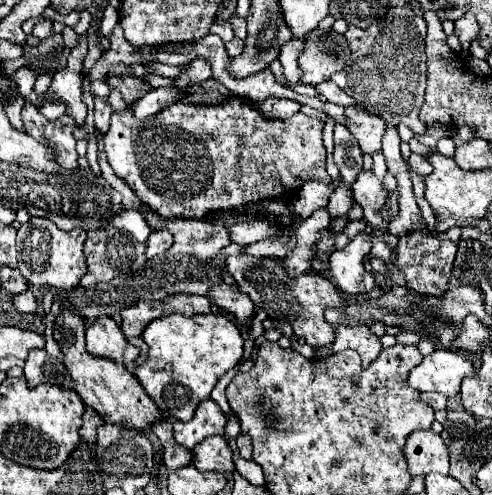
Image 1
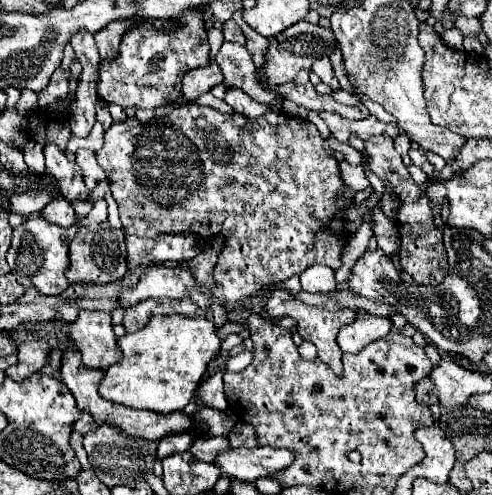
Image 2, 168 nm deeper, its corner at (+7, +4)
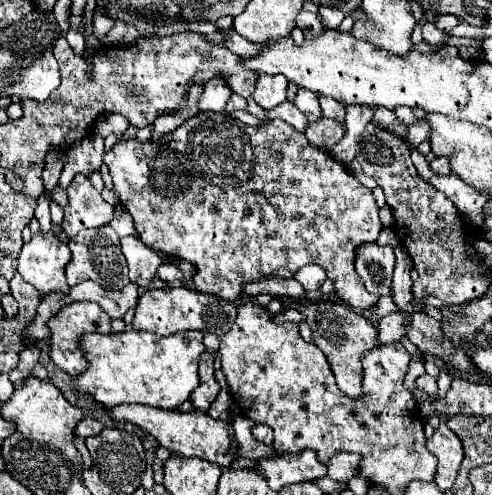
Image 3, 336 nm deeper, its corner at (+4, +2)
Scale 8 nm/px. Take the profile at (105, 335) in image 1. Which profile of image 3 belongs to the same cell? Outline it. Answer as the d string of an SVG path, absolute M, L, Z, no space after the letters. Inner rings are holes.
M72 302L72 304L68 304L66 308L60 310L60 314L50 318L48 326L52 330L52 336L50 336L50 340L52 340L50 358L52 358L52 362L58 368L66 370L72 376L80 374L80 370L84 370L84 366L88 364L88 358L84 358L84 352L78 346L80 338L86 332L100 332L100 334L110 334L112 332L108 314L104 314L104 310L100 310L100 306L96 306L94 302Z

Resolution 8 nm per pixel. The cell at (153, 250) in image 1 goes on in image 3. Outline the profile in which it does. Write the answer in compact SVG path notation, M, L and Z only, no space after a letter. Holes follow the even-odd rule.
M136 236L122 238L122 252L124 252L128 268L130 268L130 280L140 284L142 288L148 286L150 280L156 276L156 270L160 264L174 260L172 256L154 252L152 248L144 246Z

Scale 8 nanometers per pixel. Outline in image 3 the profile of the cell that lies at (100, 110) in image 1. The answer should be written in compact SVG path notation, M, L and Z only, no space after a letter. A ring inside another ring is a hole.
M88 134L88 138L82 138L76 146L70 146L62 156L64 166L58 186L66 188L78 172L88 176L92 170L98 170L102 166L102 156L104 138L100 134Z

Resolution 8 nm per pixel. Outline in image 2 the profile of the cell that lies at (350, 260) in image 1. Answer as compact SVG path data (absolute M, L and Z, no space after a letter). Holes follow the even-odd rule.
M313 264L301 272L301 286L307 292L331 292L333 288L337 288L337 282L329 266Z

